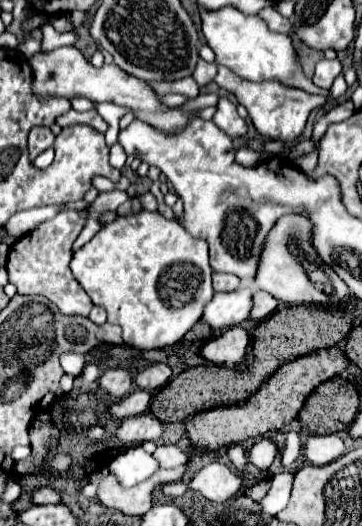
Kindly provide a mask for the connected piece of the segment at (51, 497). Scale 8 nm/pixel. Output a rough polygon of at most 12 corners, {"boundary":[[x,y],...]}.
{"boundary":[[54,487],[38,489],[32,501],[60,503],[60,493]]}

